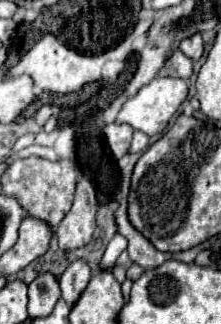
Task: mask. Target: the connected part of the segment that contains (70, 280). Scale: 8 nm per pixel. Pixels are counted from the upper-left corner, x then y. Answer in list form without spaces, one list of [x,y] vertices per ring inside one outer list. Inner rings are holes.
[[[73,261],[67,267],[67,271],[61,275],[61,279],[59,279],[61,297],[65,299],[65,303],[69,307],[73,307],[75,301],[81,297],[81,293],[85,291],[89,279],[91,279],[91,269],[85,261]]]

